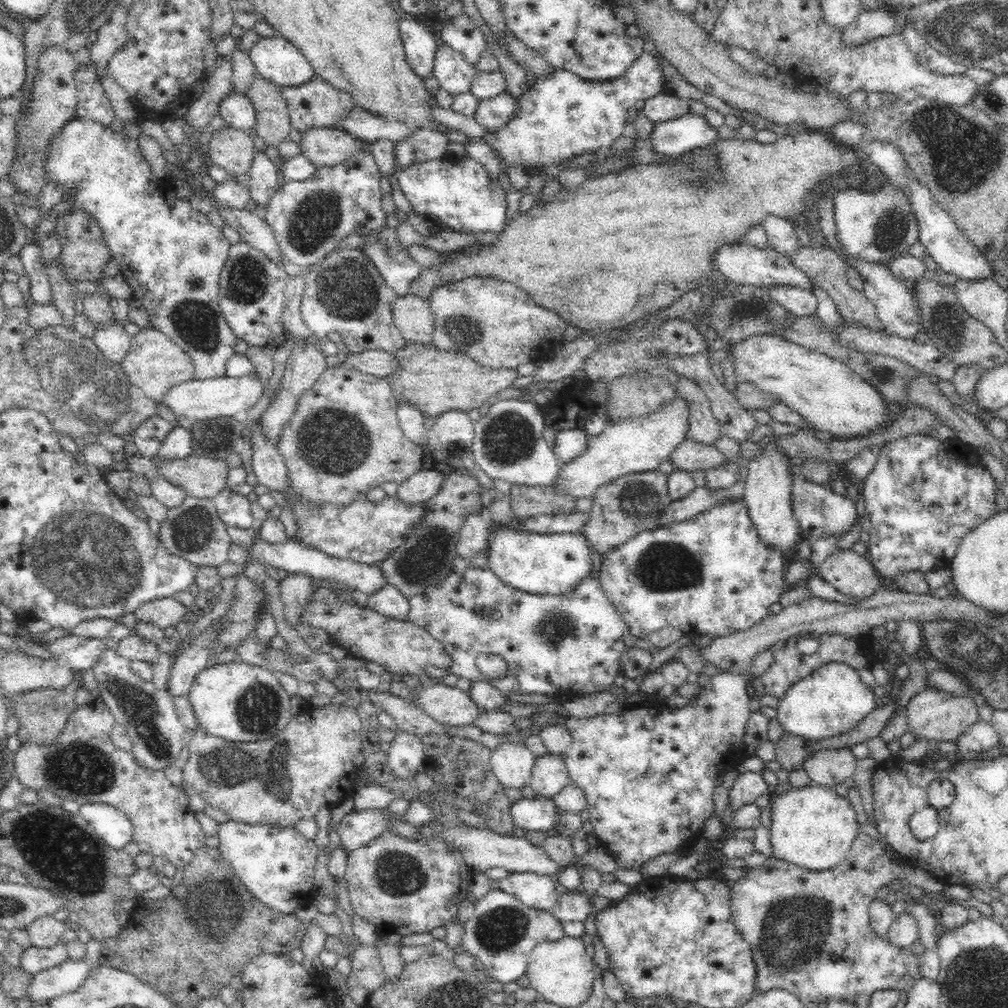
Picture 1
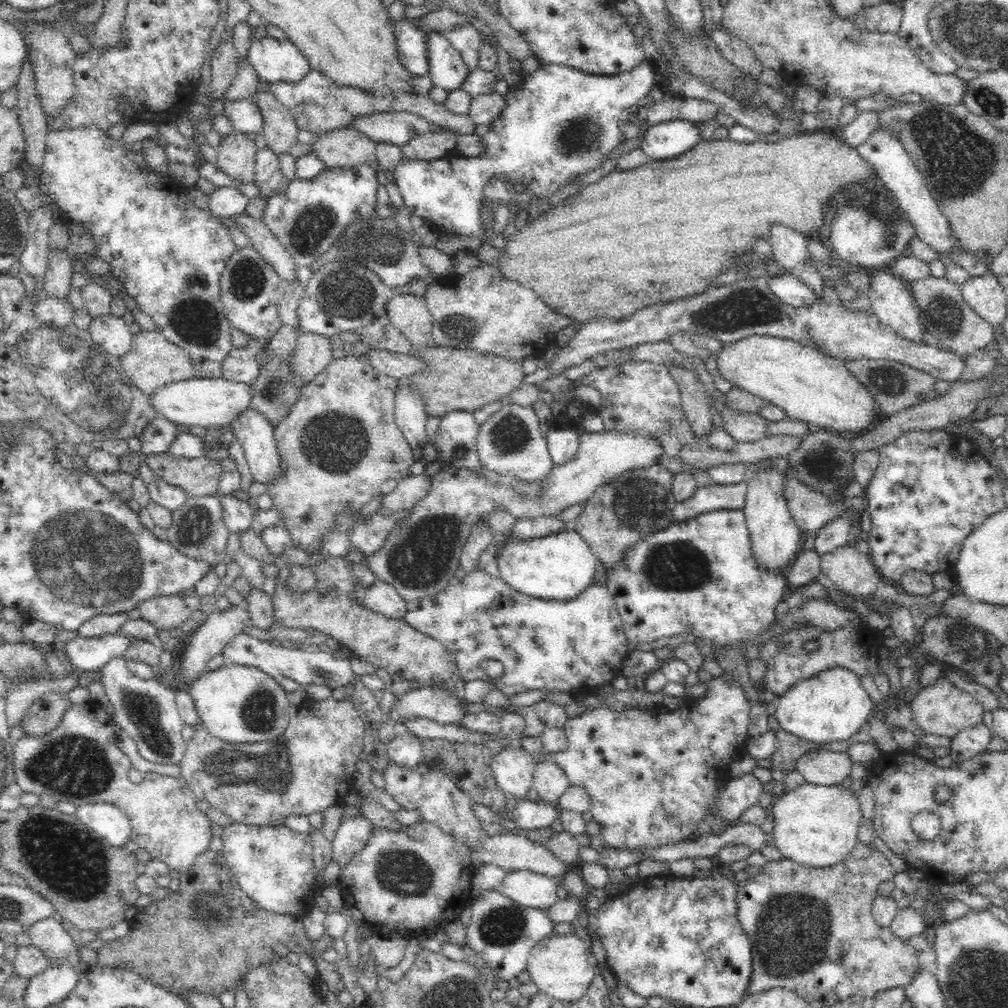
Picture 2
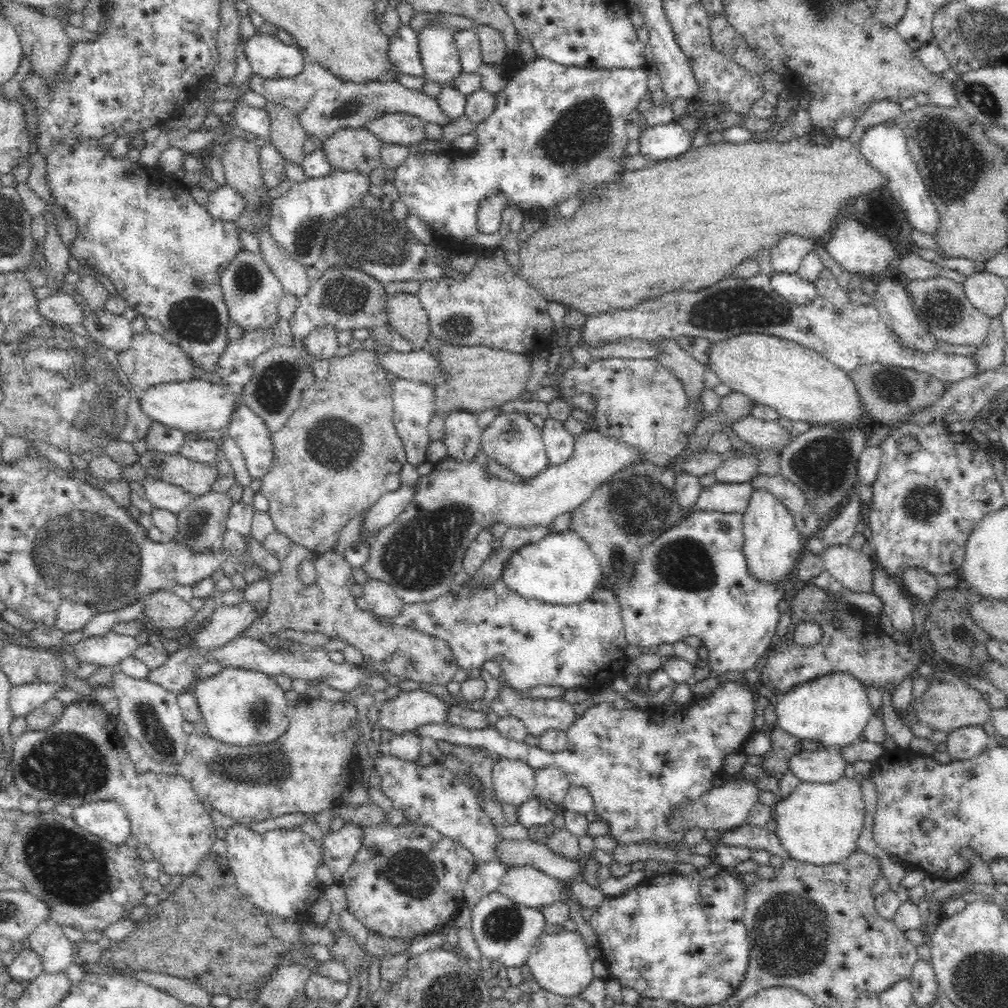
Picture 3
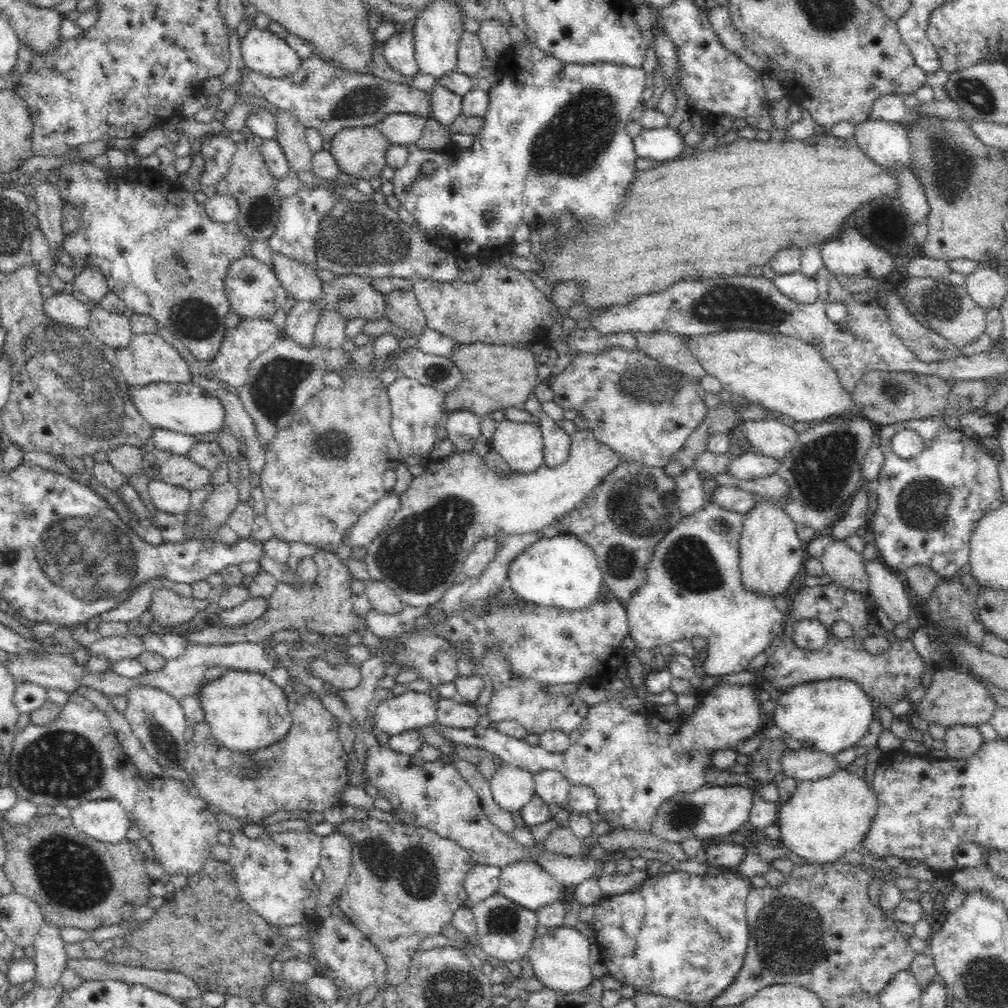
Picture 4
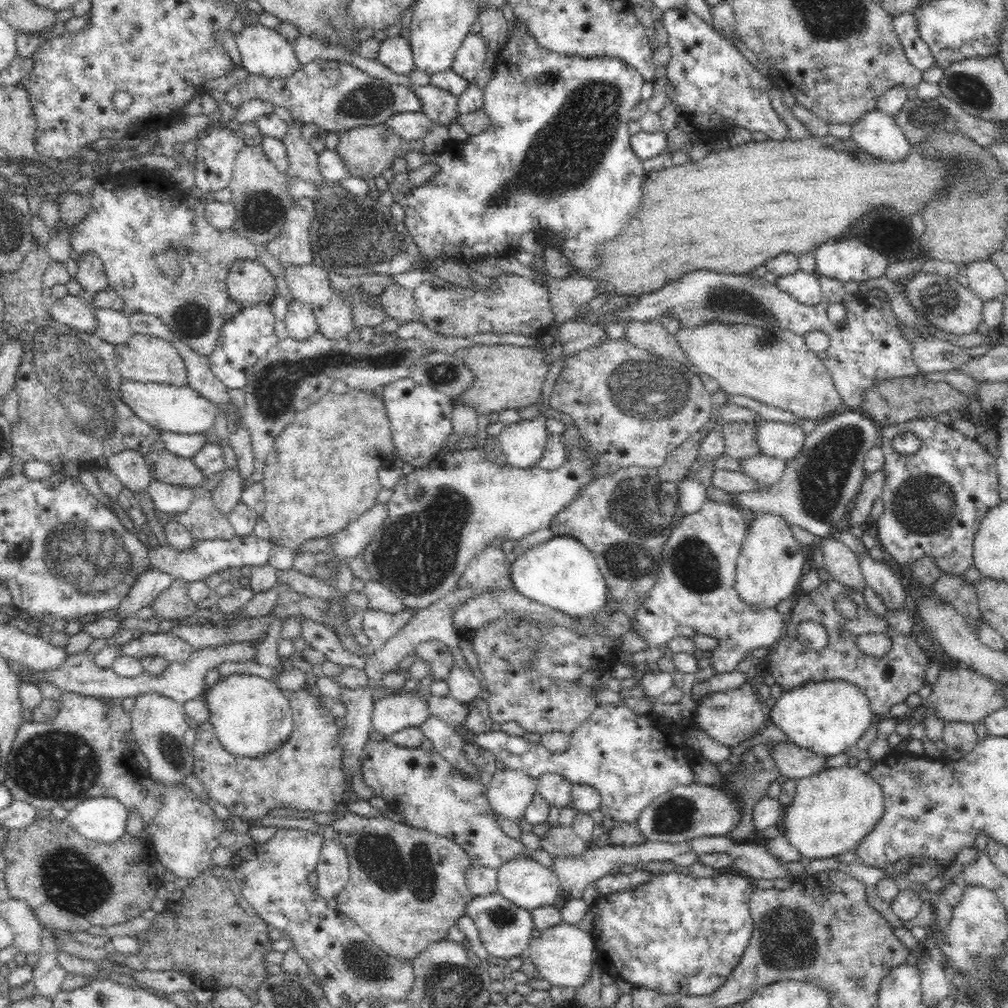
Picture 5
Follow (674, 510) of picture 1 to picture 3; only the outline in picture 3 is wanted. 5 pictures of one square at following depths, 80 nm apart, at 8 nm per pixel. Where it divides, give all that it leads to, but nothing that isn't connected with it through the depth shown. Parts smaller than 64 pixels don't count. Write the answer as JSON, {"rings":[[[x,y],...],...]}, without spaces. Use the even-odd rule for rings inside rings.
{"rings":[[[717,482],[700,491],[693,510],[742,513],[750,502],[752,491],[750,482],[738,484]]]}

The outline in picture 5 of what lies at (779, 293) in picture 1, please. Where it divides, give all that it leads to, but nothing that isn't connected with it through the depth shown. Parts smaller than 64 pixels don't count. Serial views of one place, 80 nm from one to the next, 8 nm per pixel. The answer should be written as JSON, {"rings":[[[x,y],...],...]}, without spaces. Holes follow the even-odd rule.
{"rings":[[[798,269],[794,274],[778,277],[776,285],[807,306],[816,306],[821,302],[821,278],[816,273],[806,273]]]}

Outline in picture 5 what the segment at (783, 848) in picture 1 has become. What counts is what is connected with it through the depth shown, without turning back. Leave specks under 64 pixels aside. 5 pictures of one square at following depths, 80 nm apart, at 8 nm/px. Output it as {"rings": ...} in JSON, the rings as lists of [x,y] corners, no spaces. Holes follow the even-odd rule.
{"rings":[[[856,766],[827,769],[810,777],[796,780],[797,790],[792,804],[784,809],[778,830],[807,859],[830,858],[854,851],[886,808],[882,785]]]}

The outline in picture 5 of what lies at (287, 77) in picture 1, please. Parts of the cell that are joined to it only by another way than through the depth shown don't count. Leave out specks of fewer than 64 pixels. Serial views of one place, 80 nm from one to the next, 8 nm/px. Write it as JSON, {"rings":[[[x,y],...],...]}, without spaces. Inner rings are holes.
{"rings":[[[256,22],[241,28],[235,39],[240,66],[249,74],[285,78],[301,67],[294,47],[276,29]]]}

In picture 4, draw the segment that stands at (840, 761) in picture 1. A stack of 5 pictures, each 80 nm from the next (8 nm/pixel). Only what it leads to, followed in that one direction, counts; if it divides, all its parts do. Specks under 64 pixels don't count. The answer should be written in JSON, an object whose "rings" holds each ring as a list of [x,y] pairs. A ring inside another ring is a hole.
{"rings":[[[805,747],[798,750],[786,748],[780,765],[786,777],[797,781],[821,780],[840,768],[832,755]]]}

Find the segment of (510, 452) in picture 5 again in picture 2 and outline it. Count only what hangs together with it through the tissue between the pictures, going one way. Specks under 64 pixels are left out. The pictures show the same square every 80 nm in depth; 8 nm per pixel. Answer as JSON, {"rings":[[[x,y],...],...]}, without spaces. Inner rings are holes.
{"rings":[[[512,403],[503,406],[503,408],[500,408],[487,422],[480,425],[477,435],[477,453],[483,466],[501,474],[501,476],[508,481],[512,477],[527,480],[528,482],[532,482],[532,480],[542,480],[542,478],[548,476],[548,472],[550,472],[550,469],[554,465],[550,458],[546,437],[542,435],[538,418],[530,405],[521,406],[517,403]]]}

